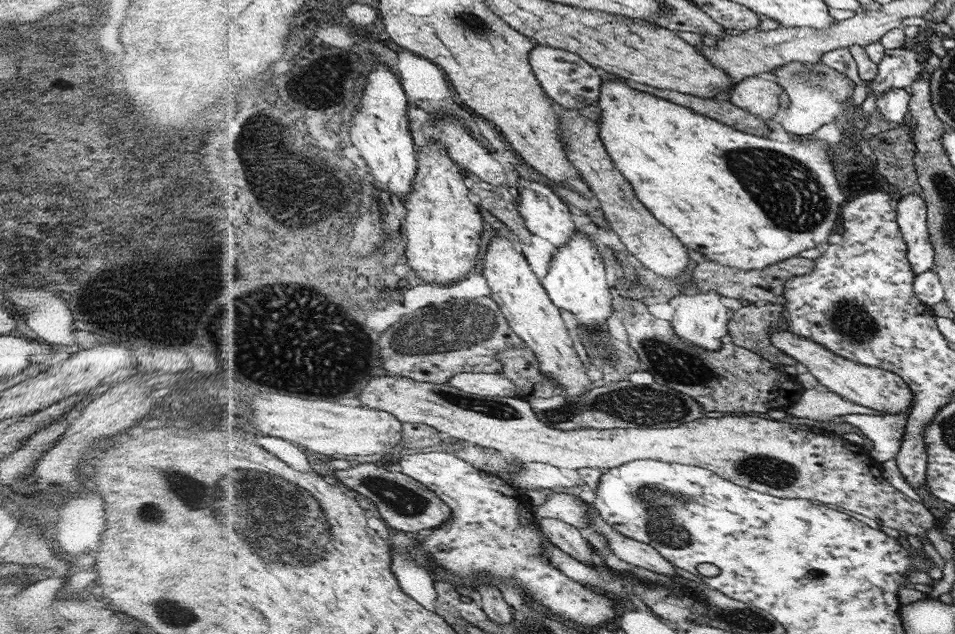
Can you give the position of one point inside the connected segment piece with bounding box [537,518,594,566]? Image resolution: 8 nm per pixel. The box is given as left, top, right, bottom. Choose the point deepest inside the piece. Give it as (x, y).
(568, 538)

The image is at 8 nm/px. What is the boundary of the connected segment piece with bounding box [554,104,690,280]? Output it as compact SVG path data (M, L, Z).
M558 104L554 106L559 112L560 136L566 143L568 160L579 169L582 180L600 201L605 218L626 246L632 260L664 278L676 280L684 276L690 264L686 248L680 244L681 240L678 240L675 233L670 232L670 229L639 200L636 192L618 172L619 169L614 166L614 161L599 135L599 125L588 120L588 117L578 110L561 108Z

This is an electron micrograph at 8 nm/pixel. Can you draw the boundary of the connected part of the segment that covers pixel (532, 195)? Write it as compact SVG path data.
M523 179L517 192L516 208L532 234L556 247L566 245L576 234L572 214L550 188Z

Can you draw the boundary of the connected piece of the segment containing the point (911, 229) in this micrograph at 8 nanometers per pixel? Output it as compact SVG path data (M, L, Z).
M910 193L902 194L897 202L900 228L908 245L908 256L916 276L931 270L934 264L934 247L927 229L927 206L923 196Z

